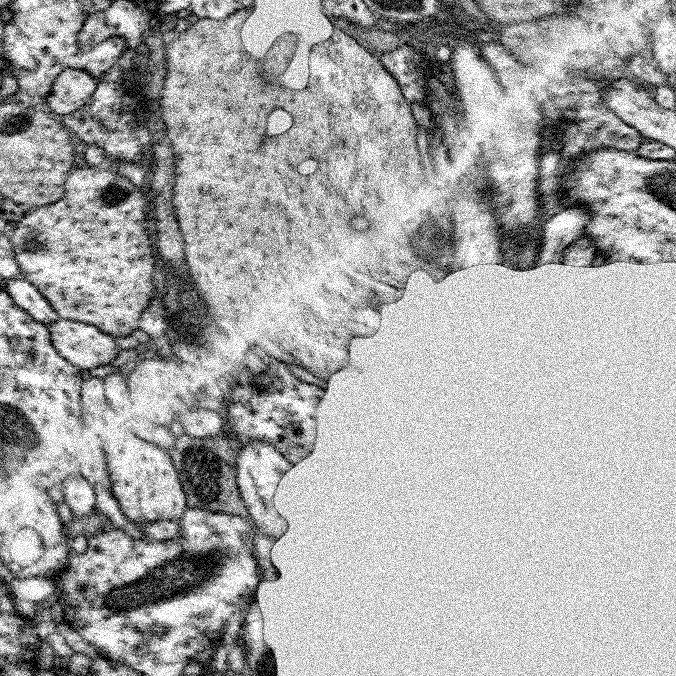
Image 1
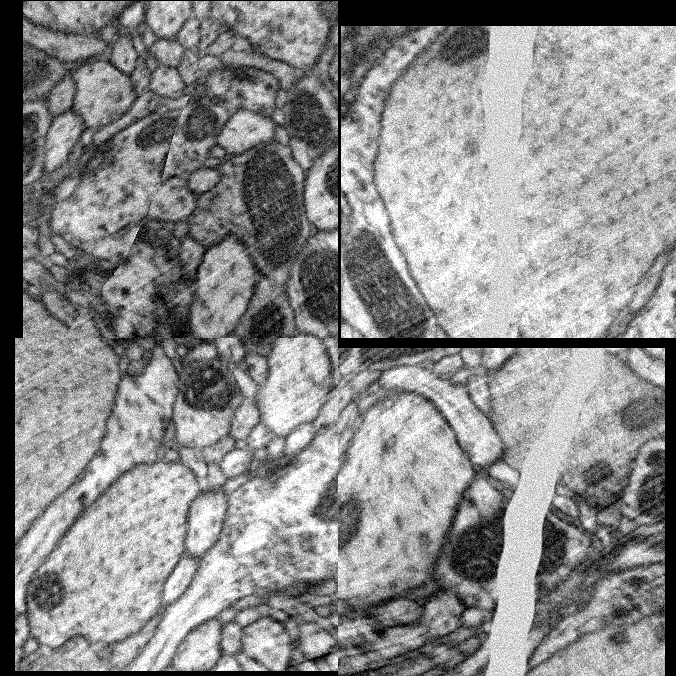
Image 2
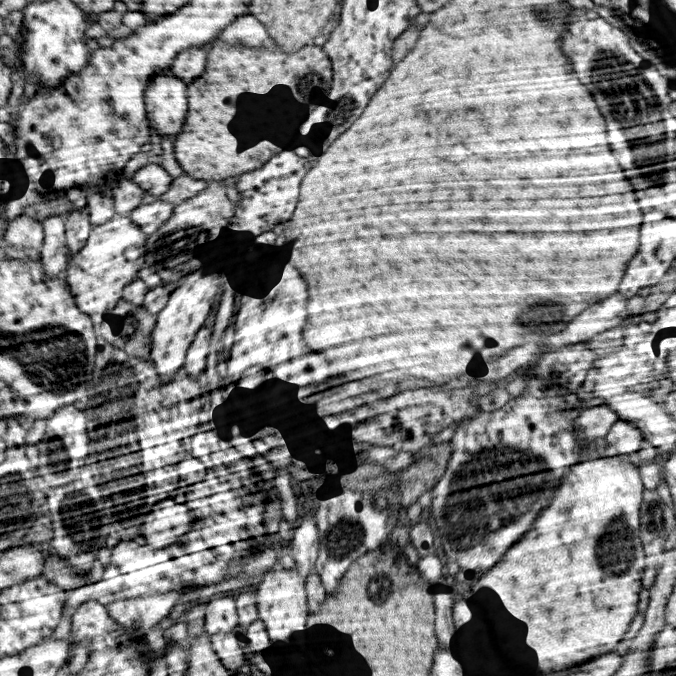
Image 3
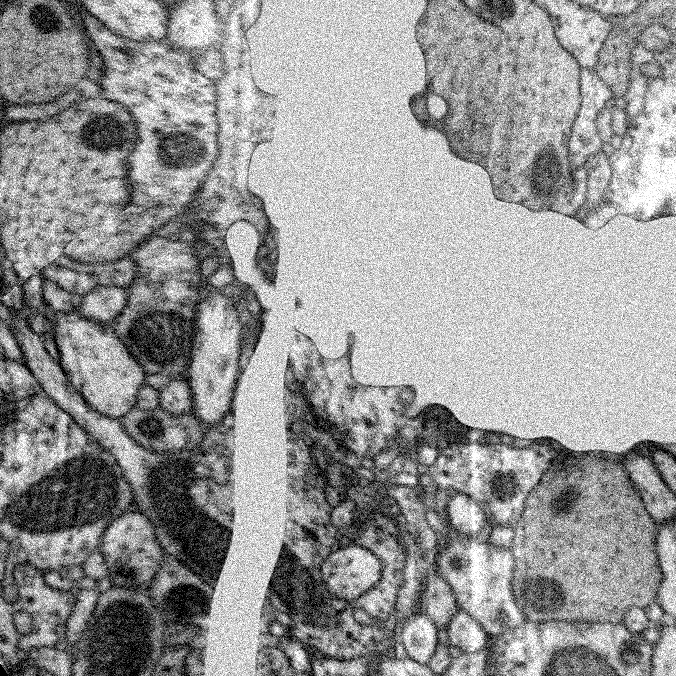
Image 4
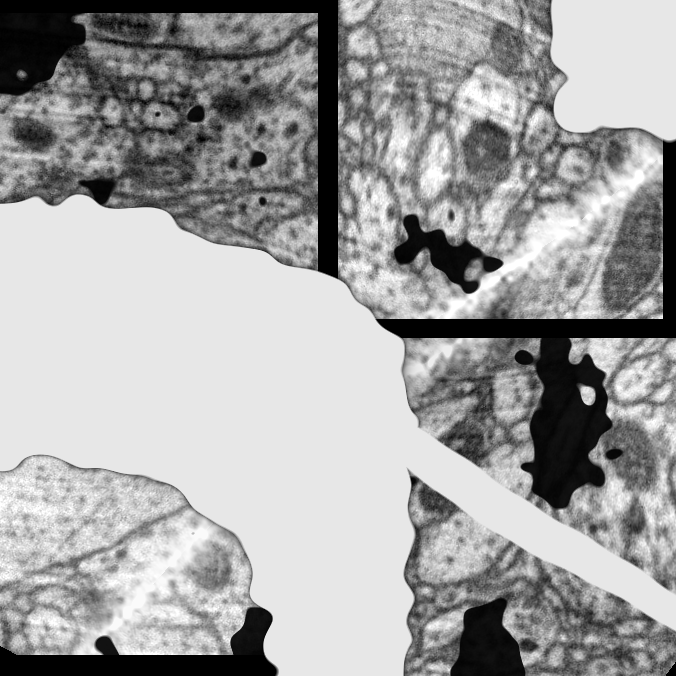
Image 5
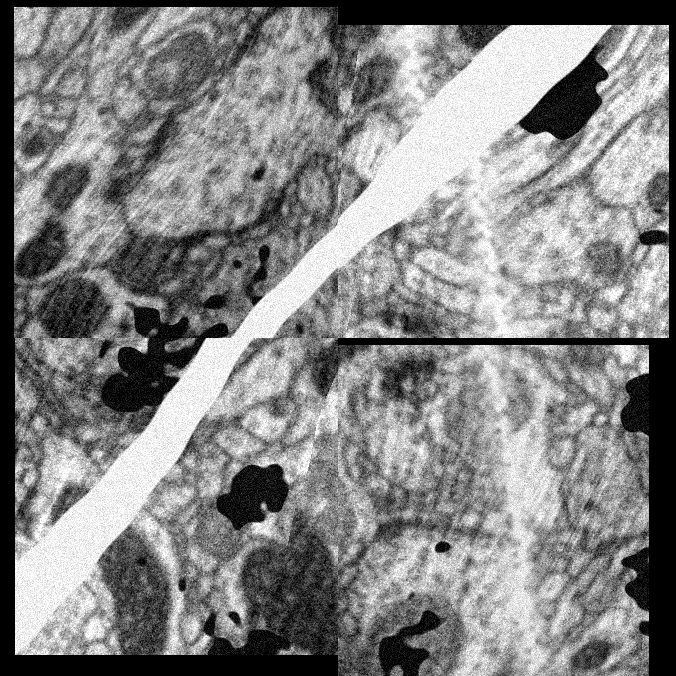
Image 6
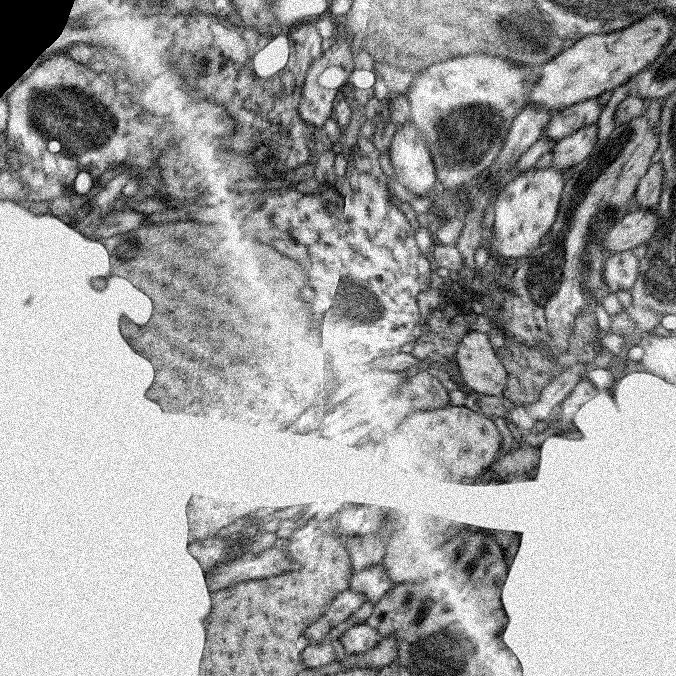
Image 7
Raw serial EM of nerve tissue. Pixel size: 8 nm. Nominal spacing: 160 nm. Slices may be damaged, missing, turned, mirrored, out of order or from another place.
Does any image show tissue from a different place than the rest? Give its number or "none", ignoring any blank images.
6

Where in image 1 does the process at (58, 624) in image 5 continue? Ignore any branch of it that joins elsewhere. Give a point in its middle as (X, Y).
(71, 89)

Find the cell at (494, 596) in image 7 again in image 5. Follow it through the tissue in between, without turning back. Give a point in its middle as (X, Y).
(516, 625)

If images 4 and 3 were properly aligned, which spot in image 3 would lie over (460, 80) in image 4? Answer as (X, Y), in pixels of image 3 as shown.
(512, 185)

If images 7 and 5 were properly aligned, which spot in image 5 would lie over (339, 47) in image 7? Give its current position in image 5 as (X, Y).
(342, 3)

